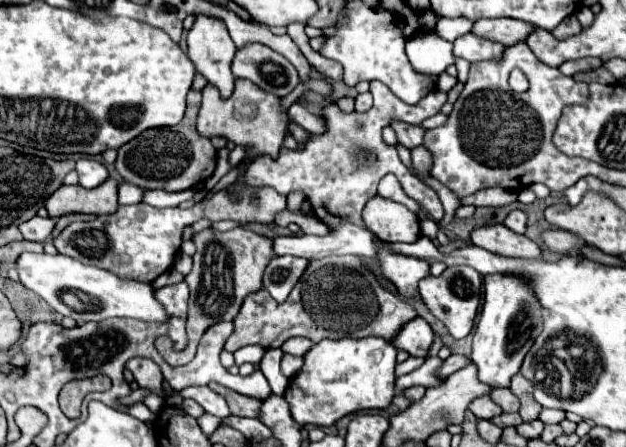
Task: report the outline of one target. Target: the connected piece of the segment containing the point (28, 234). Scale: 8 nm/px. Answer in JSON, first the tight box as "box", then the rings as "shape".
{"box":[18,216,56,242],"shape":[[[36,216],[34,220],[28,220],[22,226],[18,226],[18,230],[22,232],[24,240],[46,242],[50,238],[54,226],[56,226],[56,222],[52,218],[40,218],[40,216]]]}

